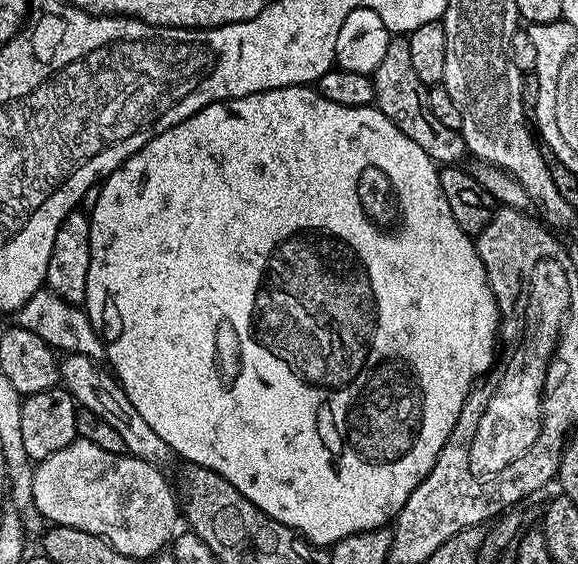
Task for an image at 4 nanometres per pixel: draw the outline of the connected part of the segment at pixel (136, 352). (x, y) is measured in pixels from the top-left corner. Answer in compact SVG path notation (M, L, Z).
M293 85L253 93L247 97L234 97L231 101L217 101L196 111L196 115L184 119L176 127L168 127L168 131L156 135L140 151L132 154L119 169L112 170L104 178L97 190L99 193L94 201L94 210L89 210L90 262L84 308L94 330L102 339L105 360L110 360L109 368L122 385L126 398L132 403L132 407L136 407L136 411L140 411L140 416L148 422L148 427L152 427L152 431L156 431L156 435L160 435L160 439L168 443L171 454L178 456L179 453L183 462L216 471L224 479L228 479L228 483L232 483L232 487L236 487L236 491L240 491L244 499L260 507L264 515L284 523L312 545L329 547L353 533L380 529L393 522L404 507L408 495L412 495L412 491L416 491L418 484L432 471L444 443L448 443L448 435L452 435L452 427L456 427L456 419L460 419L466 396L475 388L479 378L490 372L496 360L494 340L497 342L500 337L498 304L492 295L492 287L488 283L488 275L478 254L475 238L465 233L460 223L452 219L452 211L448 211L448 199L444 199L444 191L440 191L439 172L436 162L424 155L424 151L416 147L416 143L412 143L412 139L408 139L408 135L404 135L404 131L396 128L376 107L344 107L340 103L332 103L332 99L324 99L318 94L317 88Z

